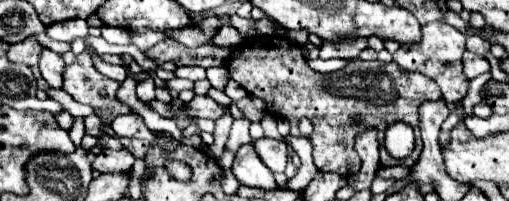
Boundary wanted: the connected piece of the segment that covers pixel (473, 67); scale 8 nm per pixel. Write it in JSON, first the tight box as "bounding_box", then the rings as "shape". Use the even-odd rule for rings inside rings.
{"bounding_box":[464,52,490,78],"shape":[[[464,52],[464,72],[468,78],[474,78],[482,72],[490,72],[490,62],[478,54]]]}

